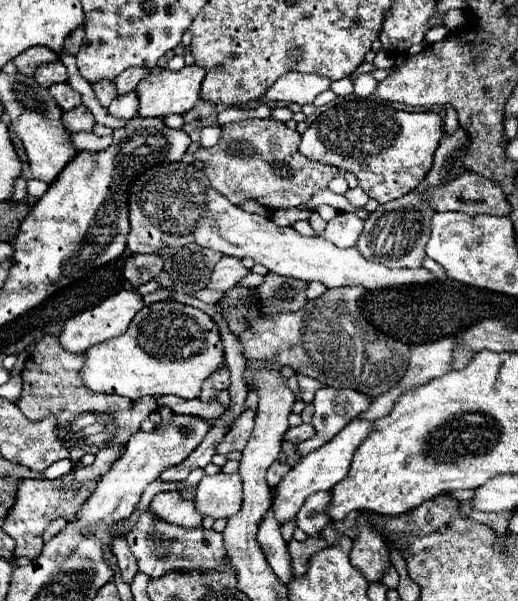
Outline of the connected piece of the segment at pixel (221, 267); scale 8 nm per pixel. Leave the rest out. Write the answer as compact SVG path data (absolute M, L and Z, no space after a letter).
M221 258L213 270L213 278L209 288L213 290L231 290L241 278L247 276L247 268L241 264L239 258Z

